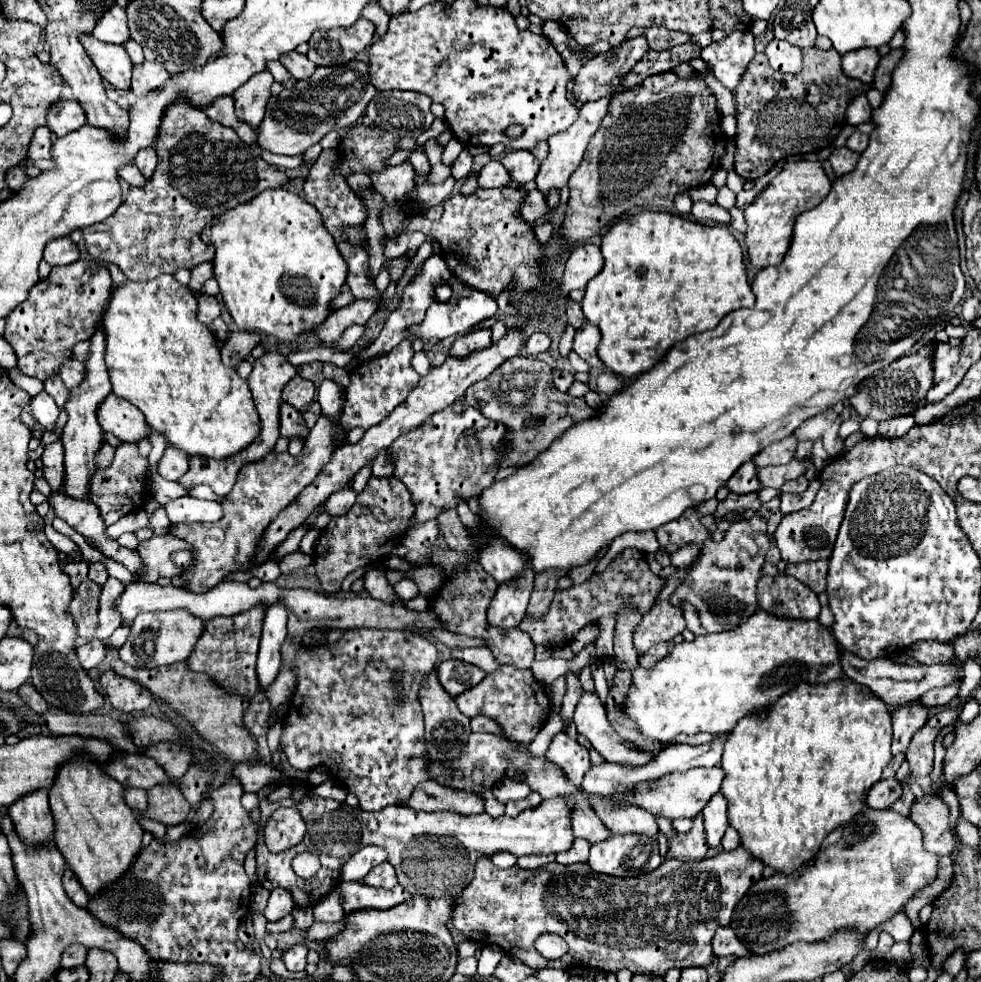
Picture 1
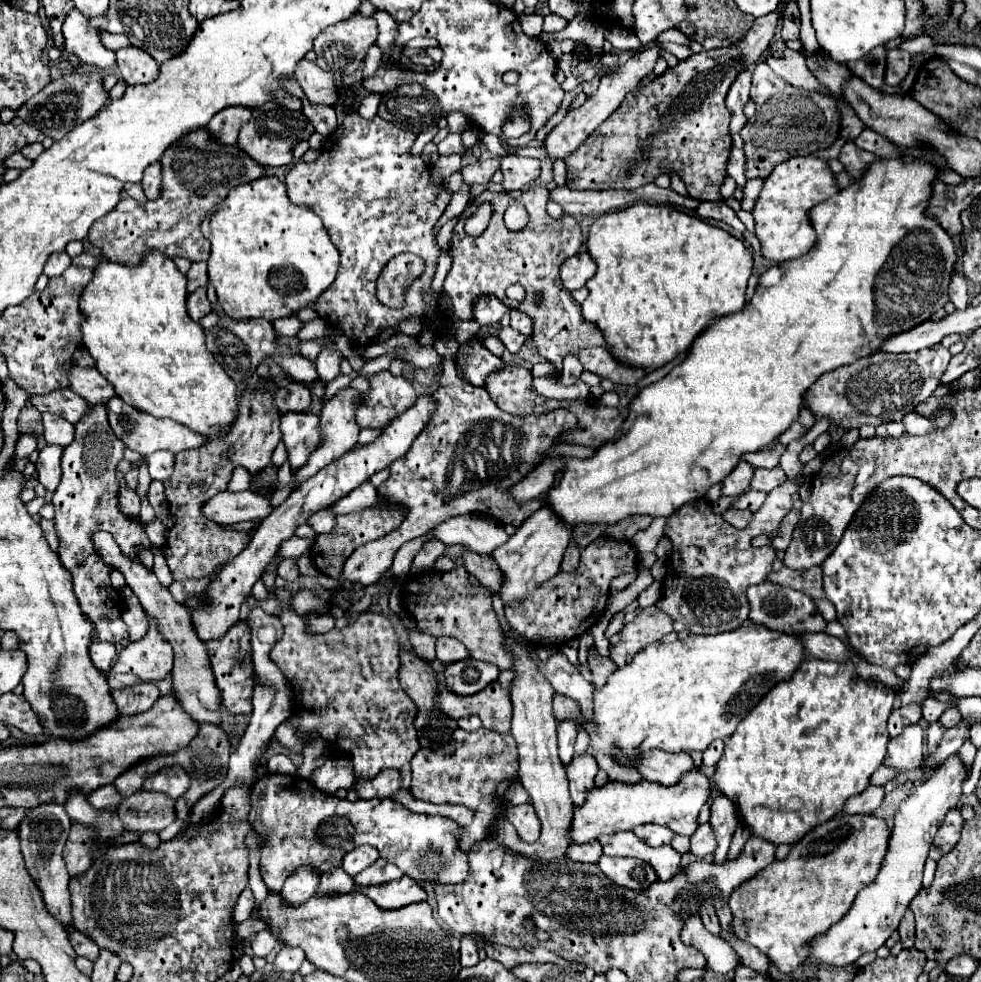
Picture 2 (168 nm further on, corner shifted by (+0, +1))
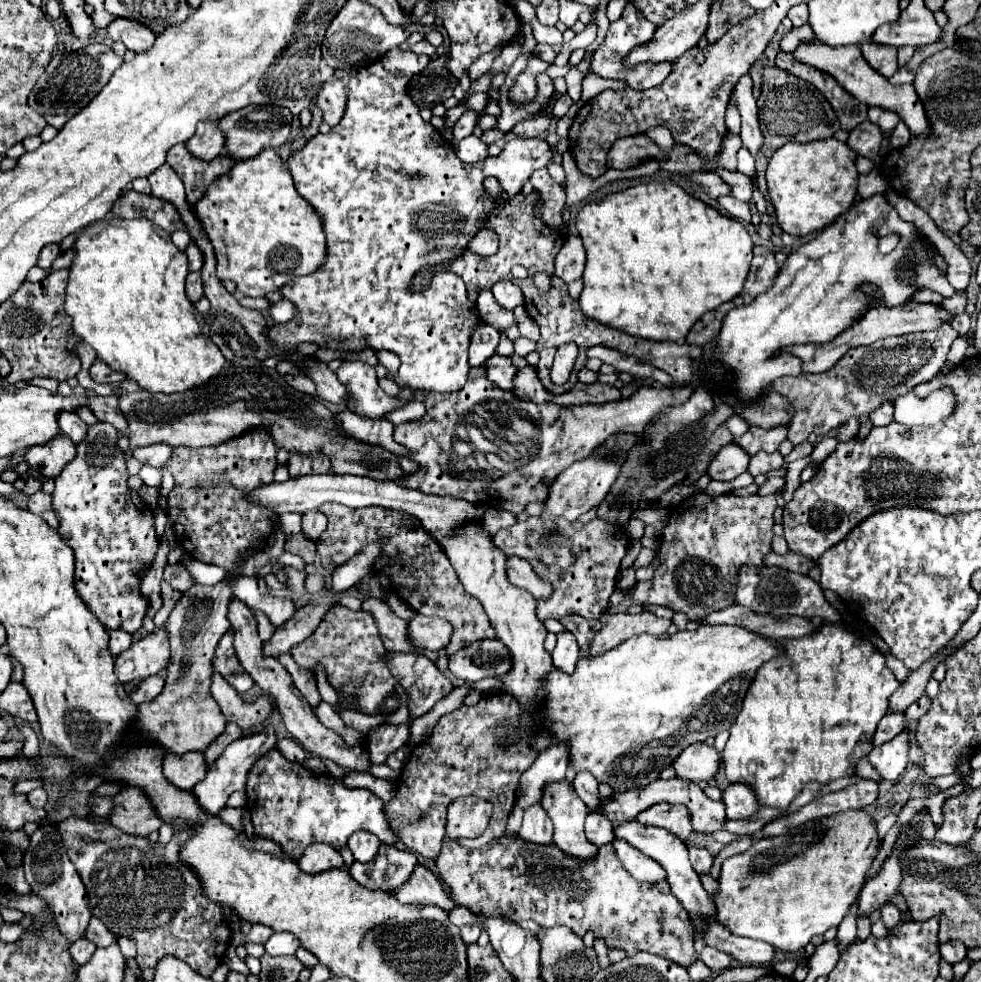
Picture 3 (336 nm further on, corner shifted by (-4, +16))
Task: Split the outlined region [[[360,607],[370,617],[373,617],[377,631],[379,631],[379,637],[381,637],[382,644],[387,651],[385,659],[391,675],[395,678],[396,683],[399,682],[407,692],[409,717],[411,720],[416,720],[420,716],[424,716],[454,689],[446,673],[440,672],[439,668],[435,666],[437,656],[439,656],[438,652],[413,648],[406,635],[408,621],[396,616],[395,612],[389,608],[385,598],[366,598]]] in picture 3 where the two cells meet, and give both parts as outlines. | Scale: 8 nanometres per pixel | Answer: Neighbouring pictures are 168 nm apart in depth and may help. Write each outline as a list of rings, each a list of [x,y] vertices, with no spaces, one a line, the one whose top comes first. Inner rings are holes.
[[[366,598],[360,604],[363,611],[367,612],[379,631],[382,644],[387,652],[413,652],[420,654],[437,662],[437,651],[424,651],[422,649],[413,648],[409,643],[409,637],[406,635],[406,625],[408,621],[396,616],[395,612],[389,608],[385,598]]]
[[[387,652],[385,659],[396,683],[399,682],[407,692],[411,720],[424,716],[454,689],[446,673],[440,672],[436,664],[426,656],[413,652]]]

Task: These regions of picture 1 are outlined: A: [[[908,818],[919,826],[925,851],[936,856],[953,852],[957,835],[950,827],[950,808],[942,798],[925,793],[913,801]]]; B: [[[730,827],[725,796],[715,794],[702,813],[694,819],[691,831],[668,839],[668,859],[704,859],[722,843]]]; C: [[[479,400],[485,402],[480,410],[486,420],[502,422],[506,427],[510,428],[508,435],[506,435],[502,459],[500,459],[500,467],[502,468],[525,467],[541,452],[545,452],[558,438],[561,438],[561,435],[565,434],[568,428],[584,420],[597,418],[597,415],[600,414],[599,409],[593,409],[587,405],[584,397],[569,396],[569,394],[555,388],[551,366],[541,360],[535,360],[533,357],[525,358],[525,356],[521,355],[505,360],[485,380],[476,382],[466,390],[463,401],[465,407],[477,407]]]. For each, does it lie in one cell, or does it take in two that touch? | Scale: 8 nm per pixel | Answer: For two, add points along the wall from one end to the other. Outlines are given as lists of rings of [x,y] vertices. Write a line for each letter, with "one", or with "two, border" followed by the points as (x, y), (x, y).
A: one
B: two, border (701, 814), (705, 841), (710, 851)
C: one

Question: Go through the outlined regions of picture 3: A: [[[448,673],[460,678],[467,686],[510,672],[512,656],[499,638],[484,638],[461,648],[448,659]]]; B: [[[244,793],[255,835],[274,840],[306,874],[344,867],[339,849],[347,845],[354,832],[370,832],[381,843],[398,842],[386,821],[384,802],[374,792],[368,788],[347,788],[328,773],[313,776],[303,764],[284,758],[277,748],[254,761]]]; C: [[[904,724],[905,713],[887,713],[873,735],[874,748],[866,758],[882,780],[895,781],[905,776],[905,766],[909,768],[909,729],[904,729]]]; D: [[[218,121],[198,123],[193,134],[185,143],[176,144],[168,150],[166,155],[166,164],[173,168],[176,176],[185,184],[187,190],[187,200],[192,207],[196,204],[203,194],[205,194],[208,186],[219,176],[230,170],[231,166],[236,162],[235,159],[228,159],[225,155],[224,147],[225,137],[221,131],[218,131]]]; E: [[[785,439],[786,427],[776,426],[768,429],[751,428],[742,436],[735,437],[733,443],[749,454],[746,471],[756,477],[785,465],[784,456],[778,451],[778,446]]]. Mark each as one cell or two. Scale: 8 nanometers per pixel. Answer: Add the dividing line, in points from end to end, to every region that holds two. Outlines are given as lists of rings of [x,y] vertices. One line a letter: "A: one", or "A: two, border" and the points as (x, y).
A: one
B: two, border (338, 850), (327, 843), (313, 842), (303, 852), (298, 861)
C: two, border (904, 730), (889, 739), (874, 747)
D: two, border (185, 143), (185, 149), (192, 156), (201, 160), (207, 161), (224, 154)
E: two, border (777, 451), (768, 452), (760, 450), (750, 457)

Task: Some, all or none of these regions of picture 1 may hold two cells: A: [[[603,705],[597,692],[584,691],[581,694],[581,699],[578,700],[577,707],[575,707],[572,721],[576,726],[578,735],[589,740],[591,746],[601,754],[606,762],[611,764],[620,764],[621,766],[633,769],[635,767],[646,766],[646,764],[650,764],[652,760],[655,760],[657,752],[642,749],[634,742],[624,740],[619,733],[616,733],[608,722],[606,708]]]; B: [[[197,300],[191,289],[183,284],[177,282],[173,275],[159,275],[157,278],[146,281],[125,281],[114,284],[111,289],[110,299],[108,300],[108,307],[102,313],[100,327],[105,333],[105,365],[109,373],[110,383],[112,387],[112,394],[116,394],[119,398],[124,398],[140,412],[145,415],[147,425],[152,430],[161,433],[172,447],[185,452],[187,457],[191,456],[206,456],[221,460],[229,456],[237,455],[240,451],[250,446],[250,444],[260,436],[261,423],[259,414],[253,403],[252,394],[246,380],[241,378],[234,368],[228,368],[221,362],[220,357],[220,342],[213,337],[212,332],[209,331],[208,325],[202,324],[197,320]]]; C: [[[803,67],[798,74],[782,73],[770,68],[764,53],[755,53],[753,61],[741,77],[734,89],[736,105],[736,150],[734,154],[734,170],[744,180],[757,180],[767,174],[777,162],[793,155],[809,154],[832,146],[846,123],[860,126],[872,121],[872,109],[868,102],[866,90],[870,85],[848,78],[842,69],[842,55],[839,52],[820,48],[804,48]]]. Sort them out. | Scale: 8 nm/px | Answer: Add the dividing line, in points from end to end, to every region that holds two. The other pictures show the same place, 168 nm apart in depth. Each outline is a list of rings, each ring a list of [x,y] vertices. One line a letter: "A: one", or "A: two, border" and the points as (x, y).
A: one
B: one
C: two, border (865, 91), (860, 90), (848, 102), (845, 111), (846, 122)

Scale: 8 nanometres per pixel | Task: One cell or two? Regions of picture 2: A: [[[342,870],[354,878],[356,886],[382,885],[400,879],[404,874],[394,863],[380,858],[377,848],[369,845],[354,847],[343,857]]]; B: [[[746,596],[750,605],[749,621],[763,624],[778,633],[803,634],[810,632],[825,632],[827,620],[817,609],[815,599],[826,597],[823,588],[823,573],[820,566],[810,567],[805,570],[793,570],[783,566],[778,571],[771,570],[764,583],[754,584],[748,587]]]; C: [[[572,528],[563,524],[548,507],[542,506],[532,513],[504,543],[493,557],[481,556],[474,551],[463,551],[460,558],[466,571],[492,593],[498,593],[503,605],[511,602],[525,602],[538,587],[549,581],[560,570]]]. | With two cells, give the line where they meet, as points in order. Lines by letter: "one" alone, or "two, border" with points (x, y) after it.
A: two, border (380, 858), (367, 866), (355, 878)
B: two, border (767, 580), (804, 592), (814, 599)
C: two, border (493, 556), (501, 571), (501, 582), (498, 592)

